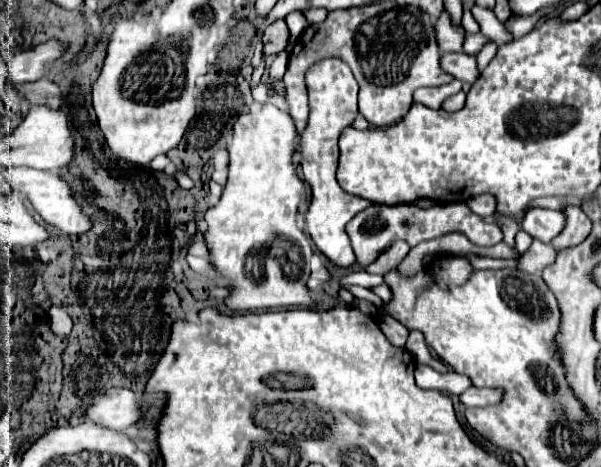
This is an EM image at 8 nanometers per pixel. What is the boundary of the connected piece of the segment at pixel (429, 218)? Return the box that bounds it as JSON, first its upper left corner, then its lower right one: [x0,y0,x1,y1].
[347,203,503,267]

